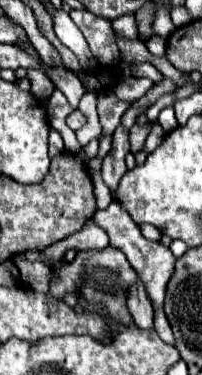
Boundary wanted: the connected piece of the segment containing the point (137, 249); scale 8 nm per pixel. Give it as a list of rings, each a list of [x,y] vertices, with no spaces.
[[[119,200],[111,202],[105,210],[97,210],[93,214],[93,220],[97,226],[101,226],[107,234],[109,234],[109,240],[111,240],[111,246],[113,248],[119,248],[129,264],[141,274],[141,278],[145,278],[145,286],[149,290],[149,298],[153,302],[153,306],[163,306],[163,296],[165,296],[165,286],[173,274],[173,268],[175,268],[175,256],[169,248],[165,248],[161,242],[151,242],[147,238],[143,238],[139,226],[133,222],[133,218],[129,216],[129,212],[123,210],[123,206],[119,204]]]

